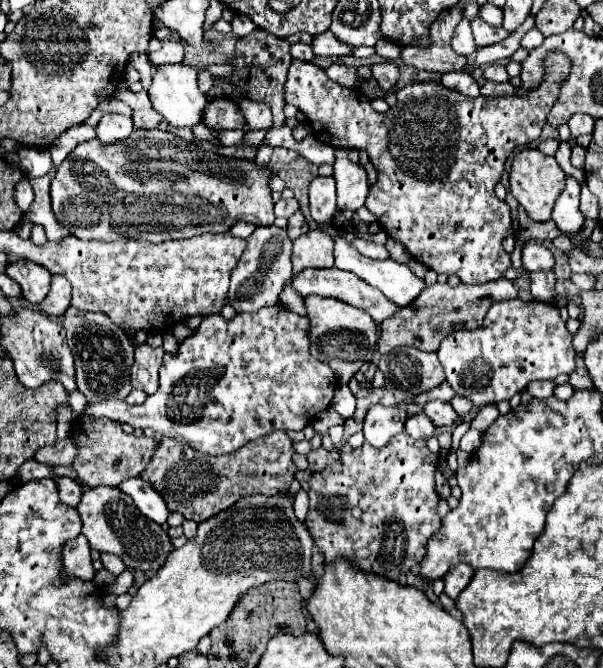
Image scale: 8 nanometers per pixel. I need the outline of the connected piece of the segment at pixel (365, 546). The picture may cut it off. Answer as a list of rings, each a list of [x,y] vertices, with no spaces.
[[[400,432],[390,440],[386,448],[372,448],[362,444],[340,454],[338,462],[328,466],[322,472],[312,472],[310,476],[310,512],[306,518],[306,528],[312,534],[316,546],[324,554],[324,562],[336,558],[348,558],[356,568],[374,572],[386,578],[398,580],[400,574],[416,568],[426,556],[426,542],[440,528],[440,516],[436,512],[438,492],[434,484],[434,464],[436,454],[426,446],[426,440],[414,440],[406,432]]]

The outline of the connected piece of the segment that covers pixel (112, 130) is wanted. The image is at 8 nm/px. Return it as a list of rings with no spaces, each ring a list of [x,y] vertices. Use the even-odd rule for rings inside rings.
[[[104,114],[100,124],[96,126],[98,130],[98,140],[104,144],[114,144],[120,140],[126,140],[130,136],[132,120],[122,114]]]

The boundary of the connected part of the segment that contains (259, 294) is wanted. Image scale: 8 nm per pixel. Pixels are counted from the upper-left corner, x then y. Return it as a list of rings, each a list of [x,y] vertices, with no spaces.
[[[258,226],[252,236],[248,238],[246,250],[238,262],[238,266],[232,270],[232,282],[230,282],[230,304],[238,312],[256,312],[262,306],[276,306],[278,294],[282,292],[286,280],[292,276],[292,240],[288,238],[286,228],[278,226]]]

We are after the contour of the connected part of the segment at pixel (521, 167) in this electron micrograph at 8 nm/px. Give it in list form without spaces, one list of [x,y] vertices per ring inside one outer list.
[[[522,150],[516,154],[516,158],[512,162],[510,190],[512,190],[514,198],[526,208],[528,216],[536,222],[546,222],[550,218],[556,196],[564,188],[564,180],[566,180],[566,174],[564,174],[564,170],[560,170],[556,158],[546,156],[540,150]]]

